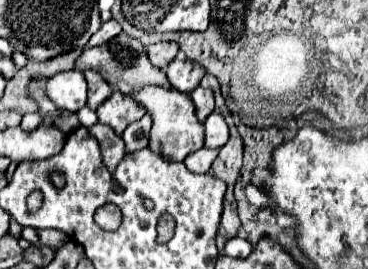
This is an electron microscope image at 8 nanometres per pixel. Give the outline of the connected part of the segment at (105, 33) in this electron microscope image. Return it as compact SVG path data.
M110 19L108 23L102 23L102 27L90 37L90 41L88 41L88 47L96 47L96 45L102 45L102 43L106 43L106 41L110 41L112 37L116 37L118 33L120 33L122 29L120 29L120 25L114 21L114 19Z

